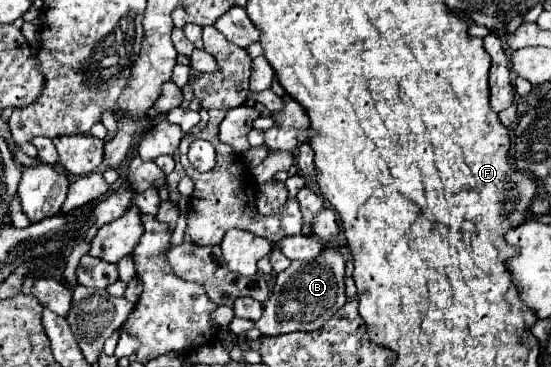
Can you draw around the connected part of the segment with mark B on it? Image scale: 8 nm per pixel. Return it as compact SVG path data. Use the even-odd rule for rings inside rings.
M333 244L325 246L323 254L311 262L291 262L291 266L287 270L279 272L275 288L273 288L269 300L265 302L265 312L255 322L255 328L259 328L263 336L281 336L281 334L297 332L297 330L311 332L311 330L323 328L325 322L345 304L345 282L343 282L343 278L345 278L345 258L333 250Z

